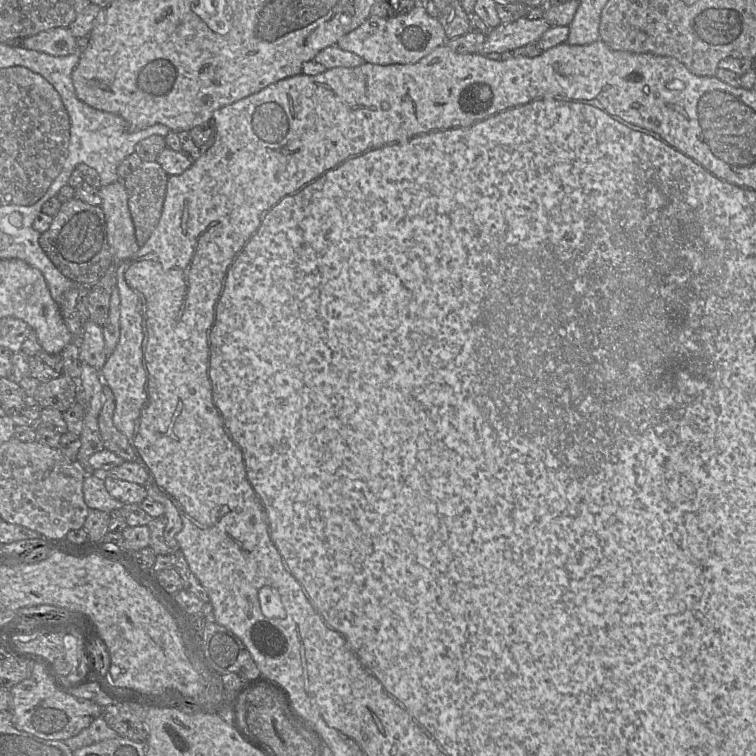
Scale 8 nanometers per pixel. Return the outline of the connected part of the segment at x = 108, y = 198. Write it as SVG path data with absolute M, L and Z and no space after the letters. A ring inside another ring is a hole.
M123 180L99 188L101 208L105 215L106 232L113 263L120 264L139 250L135 228L128 208L128 196Z

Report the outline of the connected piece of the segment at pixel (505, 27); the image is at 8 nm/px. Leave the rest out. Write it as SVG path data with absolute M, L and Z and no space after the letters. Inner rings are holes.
M520 18L508 24L500 24L490 29L486 34L486 40L480 52L483 55L497 52L504 53L537 43L550 25L544 18L527 19Z

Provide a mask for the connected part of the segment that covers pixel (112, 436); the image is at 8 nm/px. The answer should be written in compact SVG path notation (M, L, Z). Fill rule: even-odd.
M104 385L103 393L104 404L98 416L98 423L105 448L120 456L125 461L135 461L136 455L128 438L113 423L115 411L114 393L106 385Z

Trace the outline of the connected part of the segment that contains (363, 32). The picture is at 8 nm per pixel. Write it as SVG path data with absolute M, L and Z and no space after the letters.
M415 6L408 14L391 18L370 16L362 25L341 37L336 45L360 56L364 62L377 65L414 64L446 43L447 37L438 18Z

